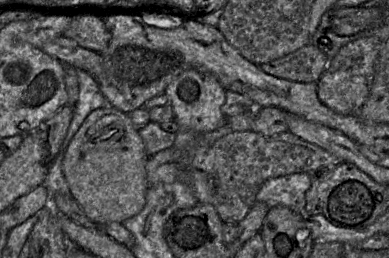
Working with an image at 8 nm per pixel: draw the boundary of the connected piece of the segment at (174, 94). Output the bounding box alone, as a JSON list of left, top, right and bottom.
[165,69,226,132]

